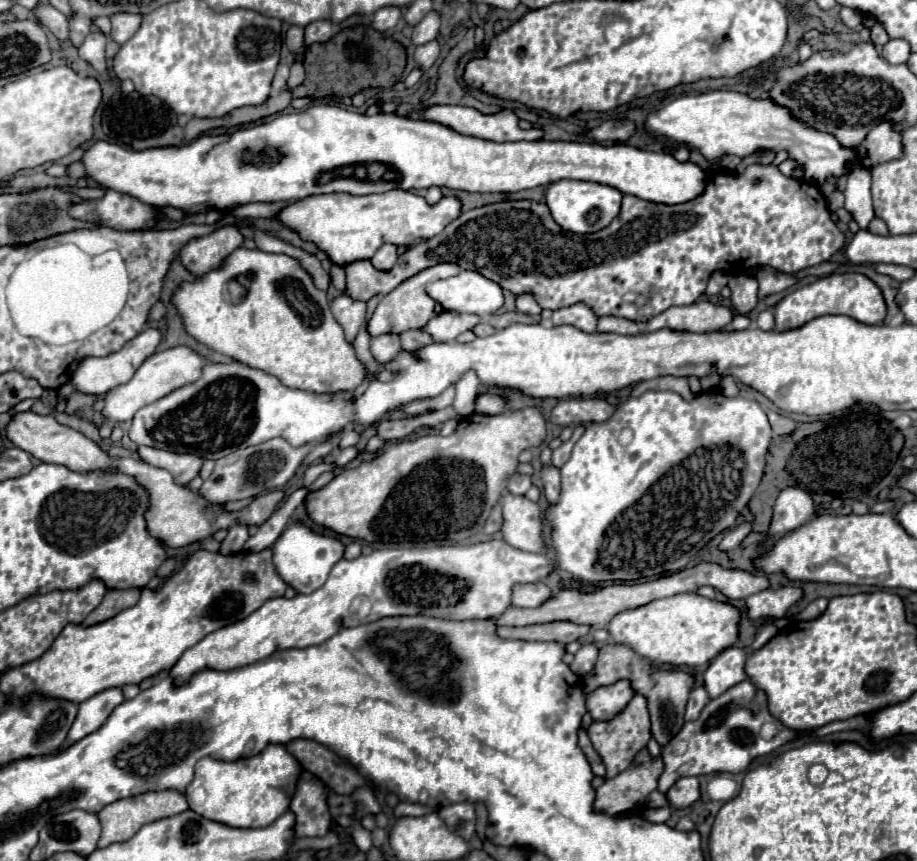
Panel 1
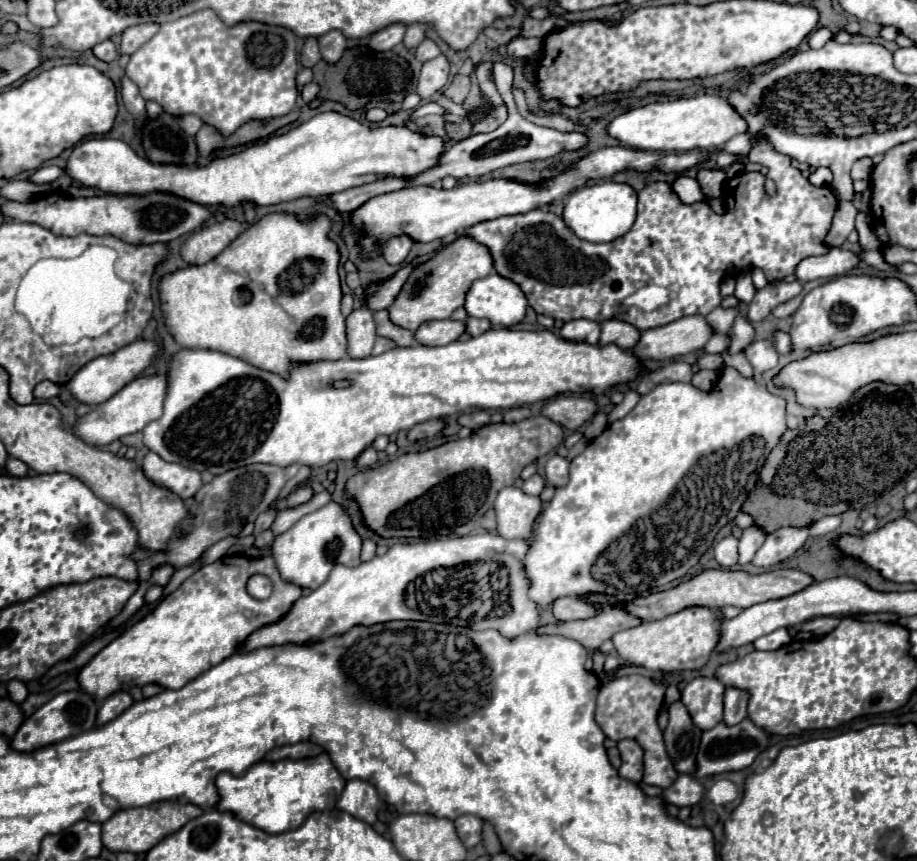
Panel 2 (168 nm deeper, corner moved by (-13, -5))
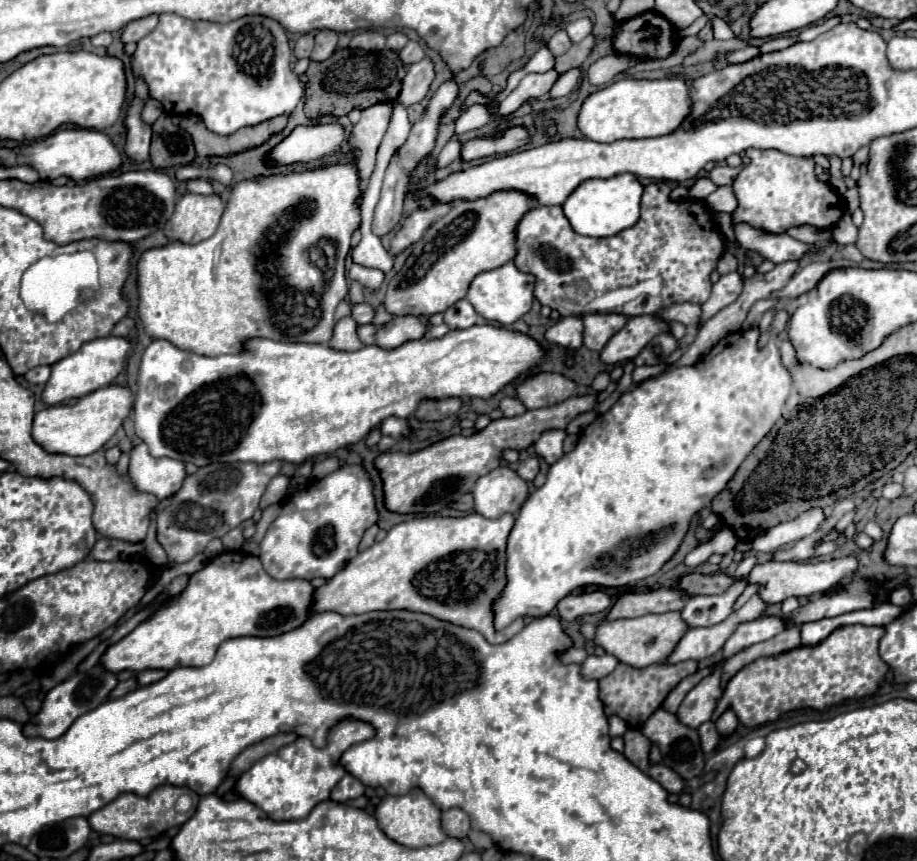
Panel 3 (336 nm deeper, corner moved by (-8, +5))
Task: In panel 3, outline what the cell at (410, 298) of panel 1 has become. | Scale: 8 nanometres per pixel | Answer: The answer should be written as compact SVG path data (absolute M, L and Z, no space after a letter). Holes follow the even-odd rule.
M517 189L495 191L475 201L457 199L451 211L413 247L403 269L387 285L385 309L393 315L431 317L461 301L479 273L497 269L515 259L517 225L535 205L537 201L531 195Z

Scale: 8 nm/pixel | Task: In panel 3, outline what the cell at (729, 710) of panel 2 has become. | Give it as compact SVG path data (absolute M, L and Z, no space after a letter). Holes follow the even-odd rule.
M725 711L715 725L717 725L717 731L721 733L721 737L729 737L729 735L735 733L737 723L739 723L739 721L737 721L735 713L733 713L733 711Z

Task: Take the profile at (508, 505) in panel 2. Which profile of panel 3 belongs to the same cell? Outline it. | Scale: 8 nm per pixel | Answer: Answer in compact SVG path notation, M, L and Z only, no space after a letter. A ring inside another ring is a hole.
M501 465L491 473L479 477L473 487L475 511L489 519L503 515L503 511L517 513L527 495L527 483L507 465Z

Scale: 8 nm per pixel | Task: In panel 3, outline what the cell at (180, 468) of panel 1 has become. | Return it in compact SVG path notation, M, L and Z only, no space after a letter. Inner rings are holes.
M139 443L139 445L133 447L131 453L129 453L129 481L133 483L133 487L135 487L137 491L149 493L149 495L153 495L153 497L159 499L159 501L165 499L165 497L175 495L175 491L181 489L185 475L187 475L187 473L185 473L183 461L167 459L167 457L155 459L155 457L149 453L149 449L147 449L145 443Z

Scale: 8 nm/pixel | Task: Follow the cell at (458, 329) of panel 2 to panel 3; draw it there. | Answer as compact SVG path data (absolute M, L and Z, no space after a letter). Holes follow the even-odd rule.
M413 315L395 317L393 321L377 329L375 345L381 349L395 349L407 341L421 339L427 329L429 329L429 323L425 319L419 319Z

